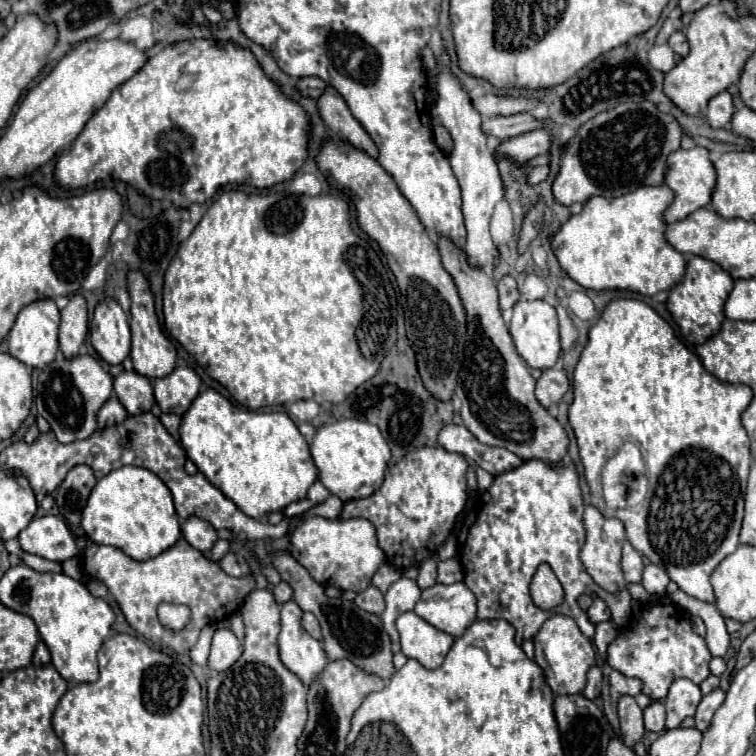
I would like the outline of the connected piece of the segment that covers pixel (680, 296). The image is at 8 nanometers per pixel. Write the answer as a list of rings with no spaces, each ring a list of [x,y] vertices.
[[[689,257],[687,273],[683,281],[669,291],[669,299],[667,299],[667,309],[671,311],[685,339],[689,339],[693,333],[693,345],[701,345],[707,339],[711,339],[715,333],[719,333],[721,323],[725,319],[723,305],[733,285],[735,285],[735,279],[713,261],[705,257]]]

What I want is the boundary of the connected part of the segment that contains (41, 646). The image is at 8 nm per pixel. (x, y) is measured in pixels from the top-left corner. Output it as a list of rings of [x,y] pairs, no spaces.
[[[39,641],[37,647],[35,647],[35,653],[33,653],[33,665],[43,665],[43,663],[49,663],[49,661],[51,661],[49,649],[43,641]]]

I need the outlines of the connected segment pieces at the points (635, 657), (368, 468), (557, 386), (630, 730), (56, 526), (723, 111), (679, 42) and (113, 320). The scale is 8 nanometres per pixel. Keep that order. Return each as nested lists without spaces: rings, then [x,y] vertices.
[[[647,603],[633,619],[631,627],[619,631],[619,635],[607,647],[607,663],[627,677],[639,677],[643,681],[643,693],[653,701],[667,697],[673,679],[687,677],[695,685],[709,677],[711,653],[703,637],[691,629],[689,613],[675,603]]]
[[[341,419],[317,429],[311,443],[311,455],[319,469],[319,481],[331,491],[331,495],[337,495],[341,501],[351,501],[369,497],[379,489],[391,451],[377,425],[371,425],[369,421]]]
[[[545,369],[543,375],[537,379],[535,395],[543,407],[549,407],[551,403],[559,403],[567,389],[569,381],[565,369]]]
[[[623,695],[619,699],[617,713],[619,713],[619,723],[621,723],[623,743],[631,747],[633,743],[641,741],[641,737],[645,733],[645,727],[643,727],[643,711],[635,703],[635,699],[629,697],[629,695]]]
[[[53,515],[35,517],[29,527],[19,533],[17,539],[23,551],[59,563],[79,553],[65,521]]]
[[[723,91],[719,95],[715,95],[711,101],[709,101],[709,107],[707,107],[707,121],[713,129],[719,129],[719,127],[725,127],[729,125],[733,117],[733,97],[729,91]]]
[[[673,33],[671,35],[671,39],[669,39],[669,45],[671,45],[671,49],[677,53],[677,55],[681,55],[681,57],[687,57],[687,53],[689,53],[689,43],[687,43],[687,37],[683,35],[683,33]]]
[[[111,297],[99,301],[95,307],[95,317],[91,323],[91,343],[109,365],[119,365],[131,351],[127,315]]]

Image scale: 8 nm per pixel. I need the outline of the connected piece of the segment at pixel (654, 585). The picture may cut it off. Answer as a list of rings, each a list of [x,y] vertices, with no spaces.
[[[647,563],[647,565],[645,565],[641,585],[643,585],[651,595],[663,595],[665,589],[667,589],[667,583],[669,583],[669,577],[667,577],[667,573],[665,573],[663,567],[653,565],[653,563]]]

